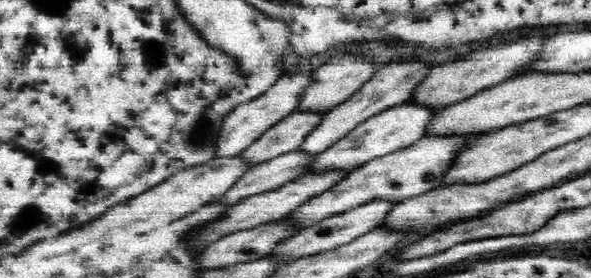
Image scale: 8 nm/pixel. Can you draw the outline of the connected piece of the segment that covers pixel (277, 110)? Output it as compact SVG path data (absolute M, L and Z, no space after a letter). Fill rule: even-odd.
M301 71L283 74L280 79L275 80L275 83L271 85L271 89L267 89L258 98L253 98L253 101L243 103L243 105L231 110L222 121L220 135L217 140L217 151L214 155L229 157L241 153L243 149L259 139L259 136L270 127L297 110L301 97L303 97L303 91L307 90L314 80L314 73L311 73L307 75L305 71Z

